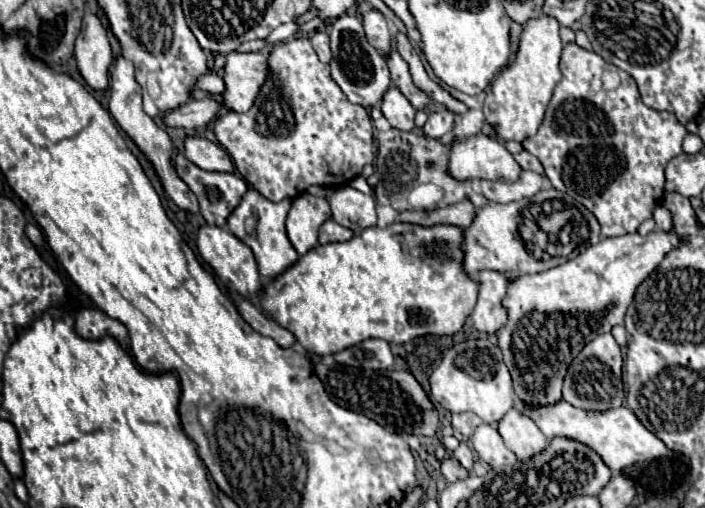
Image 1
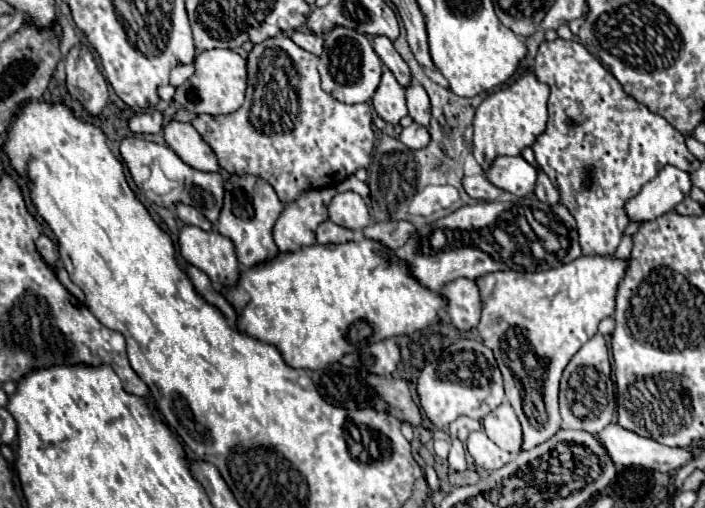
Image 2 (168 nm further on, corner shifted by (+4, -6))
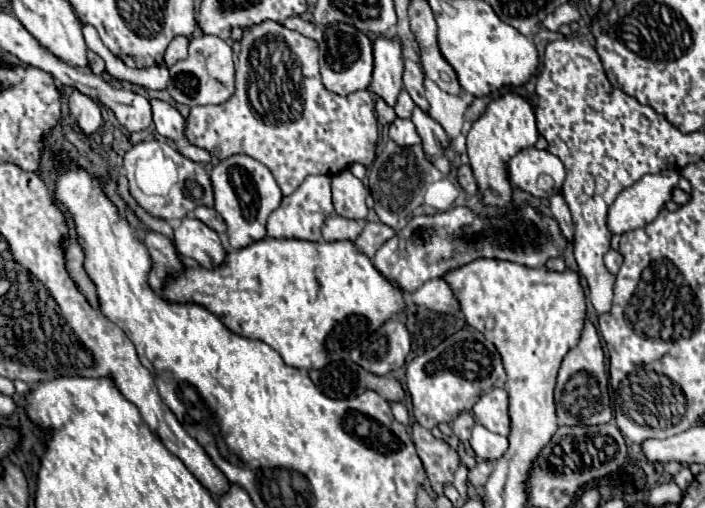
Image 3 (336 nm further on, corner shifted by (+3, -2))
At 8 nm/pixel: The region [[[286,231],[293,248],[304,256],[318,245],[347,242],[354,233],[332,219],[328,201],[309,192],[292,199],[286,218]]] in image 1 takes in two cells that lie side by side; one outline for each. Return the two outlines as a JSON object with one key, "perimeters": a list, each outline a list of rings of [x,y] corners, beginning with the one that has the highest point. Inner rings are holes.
{"perimeters":[[[[305,191],[292,199],[286,218],[286,231],[291,245],[300,256],[318,246],[319,227],[330,219],[331,209],[324,197],[311,196]]],[[[326,220],[318,231],[318,245],[330,244],[333,242],[347,242],[354,233],[349,228],[337,224],[335,220]]]]}

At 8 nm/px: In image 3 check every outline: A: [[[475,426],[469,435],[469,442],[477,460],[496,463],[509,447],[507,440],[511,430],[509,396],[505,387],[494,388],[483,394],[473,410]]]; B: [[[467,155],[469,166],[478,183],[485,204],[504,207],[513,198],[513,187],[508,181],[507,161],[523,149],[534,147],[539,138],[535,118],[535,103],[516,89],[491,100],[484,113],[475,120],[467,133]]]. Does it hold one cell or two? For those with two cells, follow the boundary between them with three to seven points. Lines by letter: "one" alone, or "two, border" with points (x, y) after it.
A: two, border (476, 422), (491, 431), (506, 437)
B: one

